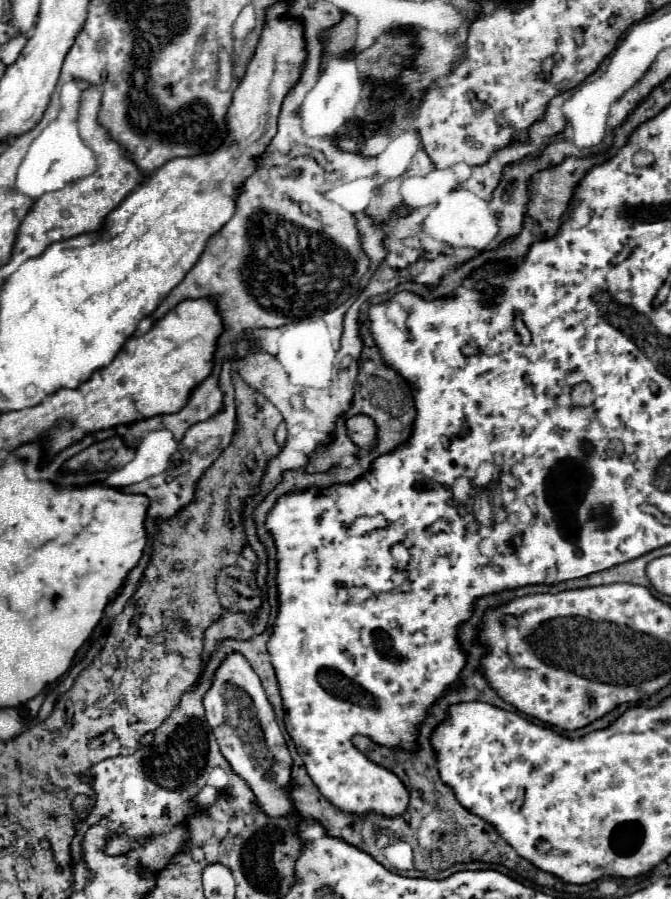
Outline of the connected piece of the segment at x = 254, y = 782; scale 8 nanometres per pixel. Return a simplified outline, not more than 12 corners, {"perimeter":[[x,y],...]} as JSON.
{"perimeter":[[243,654],[203,708],[223,756],[269,816],[293,812],[293,760]]}

